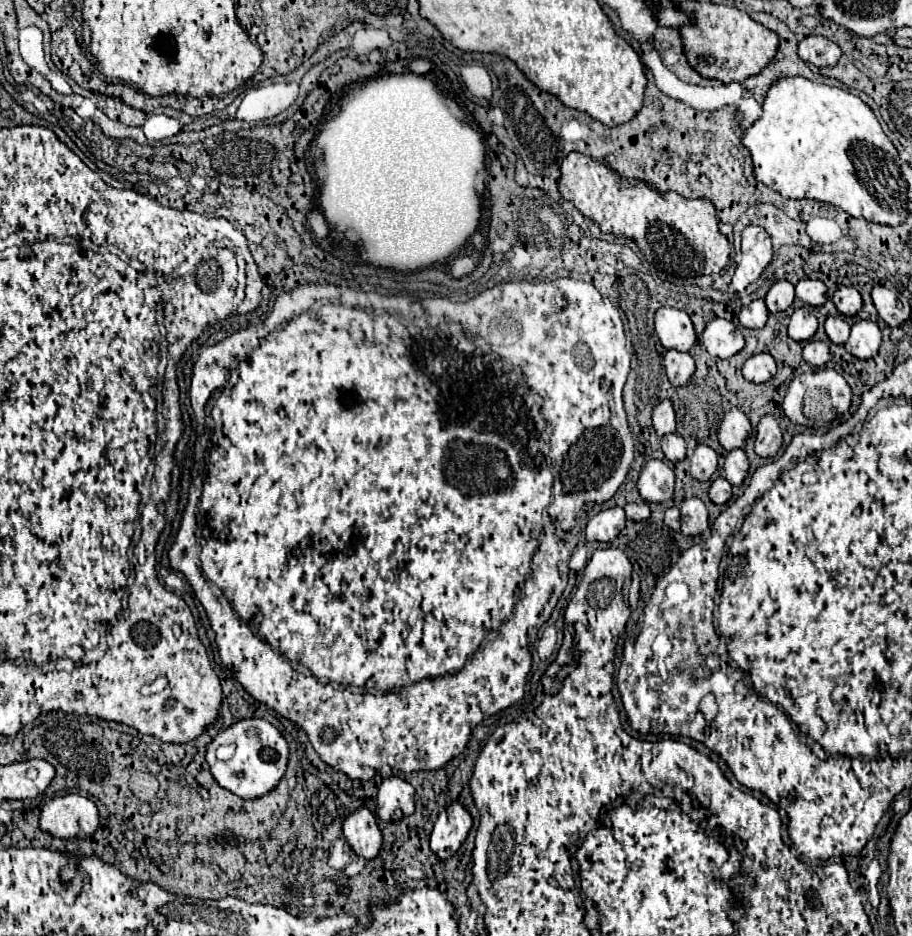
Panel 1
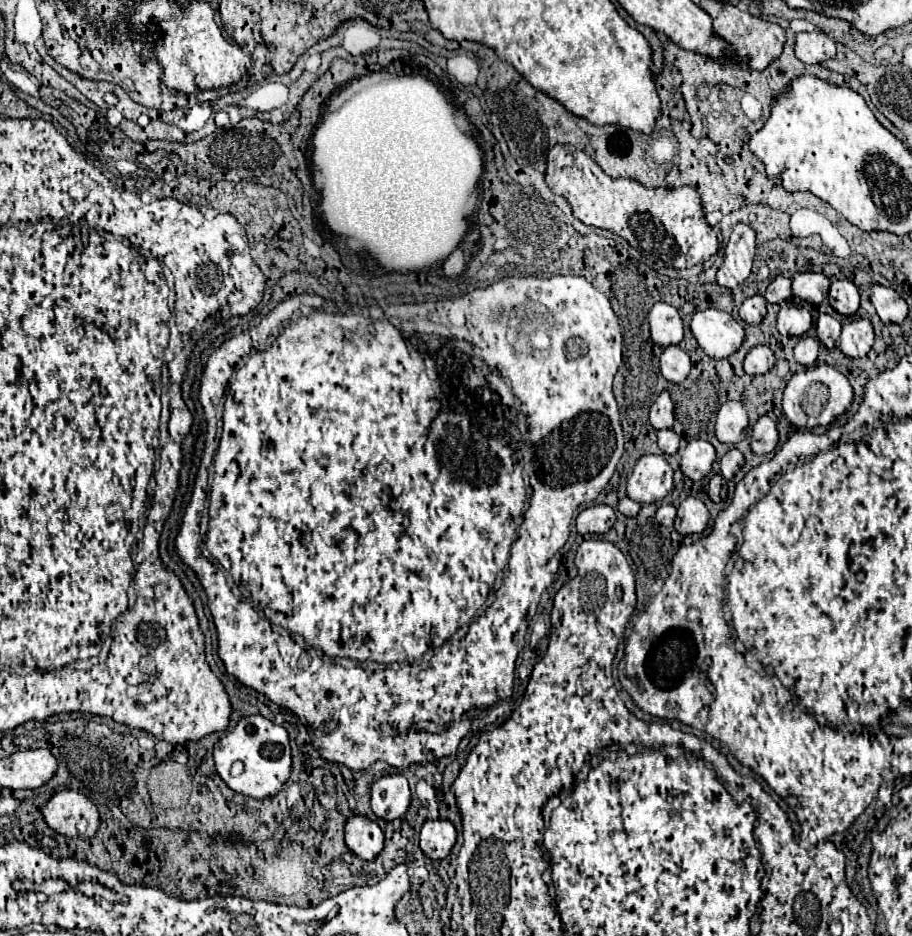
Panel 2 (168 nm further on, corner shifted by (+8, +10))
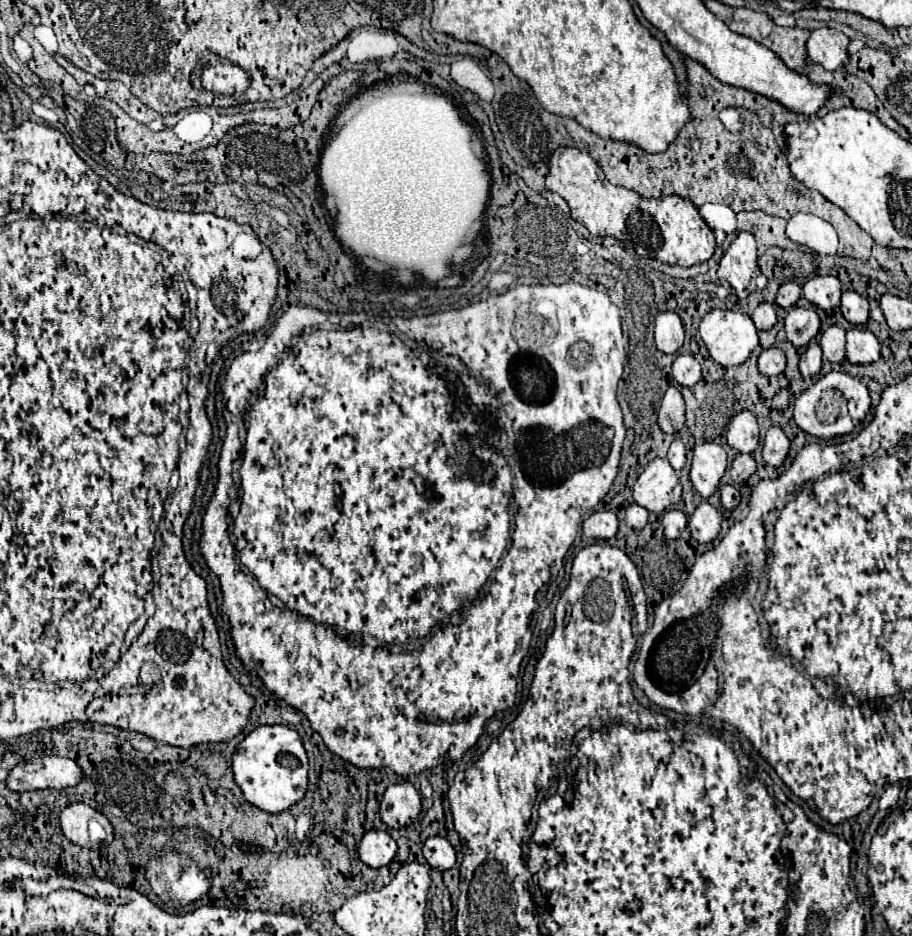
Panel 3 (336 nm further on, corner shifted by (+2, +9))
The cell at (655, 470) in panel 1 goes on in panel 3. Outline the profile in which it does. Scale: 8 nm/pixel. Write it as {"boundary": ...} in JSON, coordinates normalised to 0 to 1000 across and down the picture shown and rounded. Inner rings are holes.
{"boundary":[[[718,489],[694,519],[694,534],[712,547],[727,547],[747,534],[747,515],[734,491]]]}

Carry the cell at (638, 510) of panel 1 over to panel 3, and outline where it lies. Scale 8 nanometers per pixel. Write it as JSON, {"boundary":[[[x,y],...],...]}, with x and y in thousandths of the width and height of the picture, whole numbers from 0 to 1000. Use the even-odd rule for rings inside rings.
{"boundary":[[[692,538],[688,543],[688,549],[685,549],[685,558],[694,564],[694,566],[703,566],[709,562],[709,553],[712,553],[712,547],[707,543],[703,543],[701,538]]]}

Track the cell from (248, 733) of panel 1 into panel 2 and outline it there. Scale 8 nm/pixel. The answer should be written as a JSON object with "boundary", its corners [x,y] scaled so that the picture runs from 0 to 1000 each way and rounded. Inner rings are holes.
{"boundary":[[[273,764],[260,770],[260,775],[245,785],[234,800],[234,813],[240,830],[253,841],[258,847],[273,849],[277,854],[291,854],[304,849],[319,824],[319,798],[317,785],[310,777],[286,764]],[[258,813],[266,813],[266,826],[253,828],[251,822]]]}

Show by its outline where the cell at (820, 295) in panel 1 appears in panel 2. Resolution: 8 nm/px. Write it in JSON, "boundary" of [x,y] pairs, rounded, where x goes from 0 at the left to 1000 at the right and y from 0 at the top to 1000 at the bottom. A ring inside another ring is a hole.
{"boundary":[[[876,292],[870,296],[870,315],[898,326],[909,311],[911,300],[902,292]]]}

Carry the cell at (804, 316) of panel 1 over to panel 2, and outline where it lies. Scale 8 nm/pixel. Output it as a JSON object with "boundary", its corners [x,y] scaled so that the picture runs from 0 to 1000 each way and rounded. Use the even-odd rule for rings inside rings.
{"boundary":[[[863,324],[856,328],[856,332],[852,334],[852,351],[856,358],[863,360],[876,360],[880,356],[885,356],[885,351],[889,349],[889,334],[883,328]]]}

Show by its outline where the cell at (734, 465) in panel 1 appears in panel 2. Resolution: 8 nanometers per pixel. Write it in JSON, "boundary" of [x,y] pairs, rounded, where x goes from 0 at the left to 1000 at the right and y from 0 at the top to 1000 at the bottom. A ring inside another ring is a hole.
{"boundary":[[[802,480],[802,482],[797,482],[795,486],[793,486],[793,490],[791,490],[791,507],[799,514],[799,512],[804,512],[806,510],[806,505],[815,499],[815,495],[817,495],[817,490],[815,490],[815,484],[813,482],[808,482],[808,480]]]}

